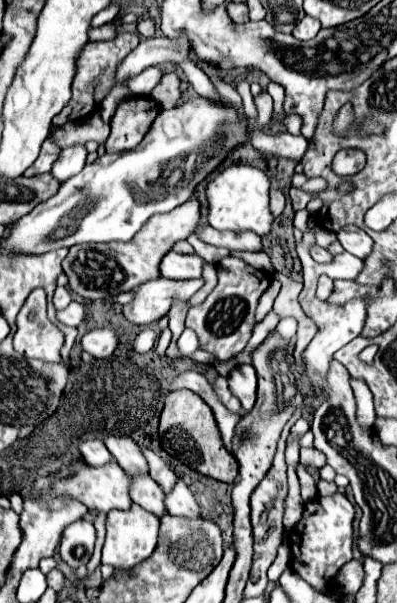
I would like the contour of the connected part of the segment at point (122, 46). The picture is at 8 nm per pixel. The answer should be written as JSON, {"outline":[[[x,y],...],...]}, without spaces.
{"outline":[[[119,33],[115,39],[111,41],[101,41],[101,43],[87,43],[79,57],[77,57],[77,73],[72,82],[72,98],[65,105],[65,109],[57,115],[55,123],[63,125],[67,121],[80,122],[89,116],[89,113],[95,111],[95,83],[105,83],[107,94],[114,83],[114,73],[119,65],[119,61],[123,61],[123,57],[127,57],[127,53],[131,53],[140,38],[137,33]]]}

